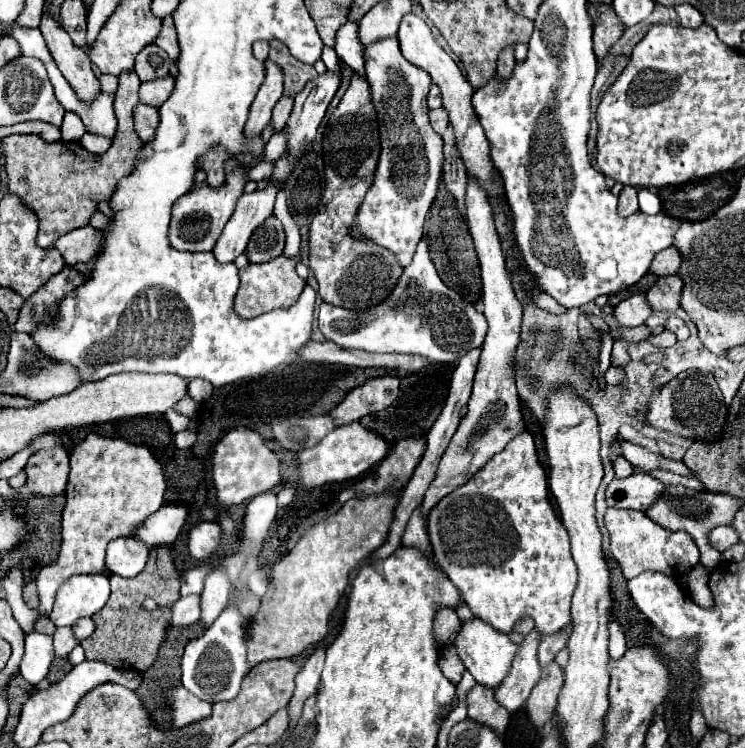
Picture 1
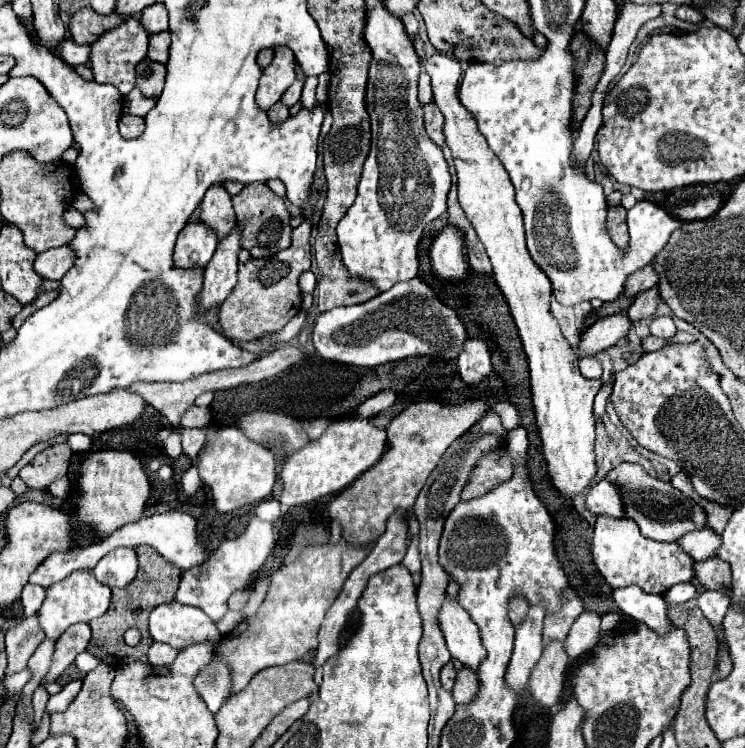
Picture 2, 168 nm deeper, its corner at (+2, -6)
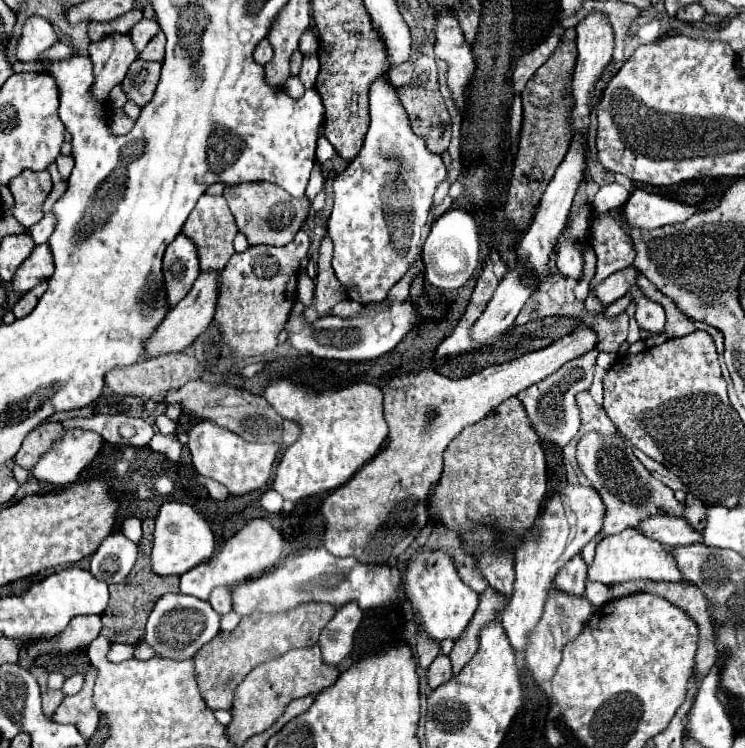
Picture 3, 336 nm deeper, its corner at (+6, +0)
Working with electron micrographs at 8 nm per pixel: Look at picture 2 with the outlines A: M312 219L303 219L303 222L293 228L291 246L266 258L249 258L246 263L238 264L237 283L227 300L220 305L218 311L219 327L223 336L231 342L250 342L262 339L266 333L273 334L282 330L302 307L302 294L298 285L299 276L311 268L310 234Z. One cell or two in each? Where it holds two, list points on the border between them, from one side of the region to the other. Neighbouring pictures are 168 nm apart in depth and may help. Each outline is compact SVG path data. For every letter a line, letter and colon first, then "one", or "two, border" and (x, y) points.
A: one

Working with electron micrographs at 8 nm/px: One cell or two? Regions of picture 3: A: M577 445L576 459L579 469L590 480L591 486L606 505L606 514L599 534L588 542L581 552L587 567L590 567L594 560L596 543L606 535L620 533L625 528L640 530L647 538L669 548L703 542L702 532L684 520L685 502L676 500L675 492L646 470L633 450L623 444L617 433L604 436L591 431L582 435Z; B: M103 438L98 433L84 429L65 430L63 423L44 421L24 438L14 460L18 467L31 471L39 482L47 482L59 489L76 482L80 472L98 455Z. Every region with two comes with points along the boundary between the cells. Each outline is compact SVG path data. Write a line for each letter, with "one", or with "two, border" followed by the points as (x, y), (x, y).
A: two, border (683, 517), (677, 517), (668, 513), (655, 513), (650, 515), (637, 528)
B: two, border (65, 430), (61, 439), (31, 470)

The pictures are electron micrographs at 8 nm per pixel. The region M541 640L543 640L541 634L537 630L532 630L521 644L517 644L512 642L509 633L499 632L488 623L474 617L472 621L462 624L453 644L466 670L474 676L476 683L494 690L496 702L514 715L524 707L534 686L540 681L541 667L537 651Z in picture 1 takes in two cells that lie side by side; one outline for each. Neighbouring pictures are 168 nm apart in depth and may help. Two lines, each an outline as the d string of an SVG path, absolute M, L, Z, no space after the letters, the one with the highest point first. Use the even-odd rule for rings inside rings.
M476 617L472 621L462 624L453 644L455 644L457 654L466 670L474 676L476 683L490 687L492 690L498 688L504 678L508 676L512 668L512 661L516 658L520 649L520 644L512 642L509 633L499 632L499 630L495 630L488 623Z
M537 630L527 634L520 644L512 668L502 684L494 690L496 702L511 715L526 704L526 700L540 681L541 667L537 659L538 645L543 640Z

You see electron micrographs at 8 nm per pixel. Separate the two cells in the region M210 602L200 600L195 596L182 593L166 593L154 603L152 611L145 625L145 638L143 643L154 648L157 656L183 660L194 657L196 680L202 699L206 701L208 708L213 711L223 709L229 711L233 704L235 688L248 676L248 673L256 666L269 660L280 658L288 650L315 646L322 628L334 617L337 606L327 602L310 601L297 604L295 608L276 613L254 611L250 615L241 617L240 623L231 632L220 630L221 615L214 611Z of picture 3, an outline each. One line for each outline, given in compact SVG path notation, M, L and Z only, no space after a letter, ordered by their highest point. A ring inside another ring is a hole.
M166 593L154 603L145 625L143 643L154 648L157 656L183 660L196 653L220 633L221 615L214 611L210 602L182 593Z
M310 601L282 612L254 611L241 617L235 630L220 631L194 656L198 688L208 708L229 711L235 688L253 668L280 658L288 650L317 645L320 631L334 617L335 610L337 606L327 602Z

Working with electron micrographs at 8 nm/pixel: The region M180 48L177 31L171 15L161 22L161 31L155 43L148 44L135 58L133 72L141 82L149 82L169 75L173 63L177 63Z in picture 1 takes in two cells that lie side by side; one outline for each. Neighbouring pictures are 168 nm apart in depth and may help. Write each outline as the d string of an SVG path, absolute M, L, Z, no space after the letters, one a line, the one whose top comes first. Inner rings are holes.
M171 15L166 16L163 22L161 22L161 31L158 34L155 44L160 46L161 49L164 49L165 53L168 53L168 57L173 63L177 63L180 48L177 41L176 27Z
M155 43L148 44L135 58L133 72L141 82L149 82L157 78L165 78L169 75L169 69L173 61L165 53L164 49Z

